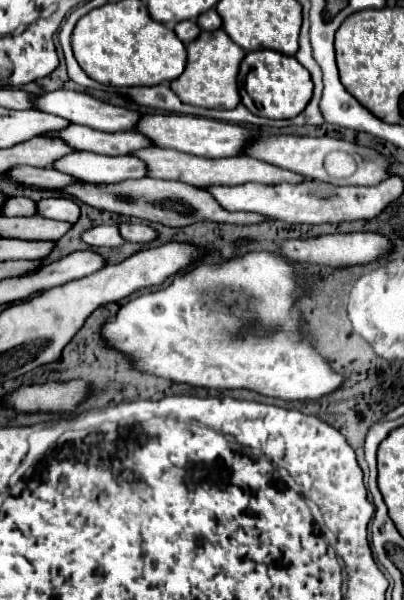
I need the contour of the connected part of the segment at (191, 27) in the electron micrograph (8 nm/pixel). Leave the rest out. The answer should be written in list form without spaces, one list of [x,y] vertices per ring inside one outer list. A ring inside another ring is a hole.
[[[185,20],[185,22],[179,22],[179,24],[175,26],[175,34],[177,34],[179,40],[183,40],[185,44],[193,42],[193,40],[199,36],[199,32],[201,32],[201,28],[199,28],[197,22],[193,22],[193,20]]]

